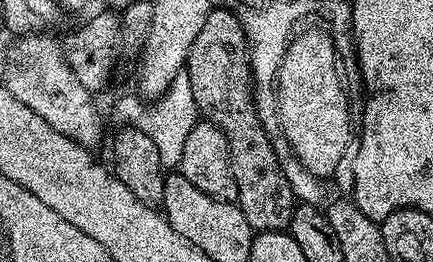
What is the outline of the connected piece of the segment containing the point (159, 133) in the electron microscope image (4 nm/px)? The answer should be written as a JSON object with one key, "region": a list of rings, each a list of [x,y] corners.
{"region":[[[187,70],[180,71],[178,77],[174,77],[174,81],[170,81],[170,89],[166,89],[166,93],[158,100],[147,103],[143,98],[133,95],[117,101],[117,121],[120,122],[120,125],[128,124],[137,127],[139,131],[152,138],[154,145],[158,145],[160,163],[163,167],[166,169],[179,168],[186,136],[201,118],[200,110],[194,101],[194,93],[190,90],[190,77]]]}

